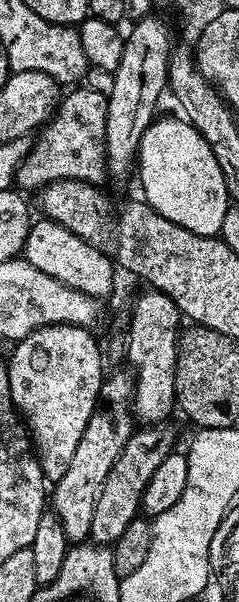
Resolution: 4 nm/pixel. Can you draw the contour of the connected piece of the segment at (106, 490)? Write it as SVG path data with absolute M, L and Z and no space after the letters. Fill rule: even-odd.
M170 421L144 425L136 429L125 448L121 448L121 456L117 456L113 468L109 468L109 476L105 476L105 484L101 484L97 505L93 508L90 536L92 543L115 543L119 536L124 535L129 522L140 517L141 496L145 492L145 484L149 484L153 472L157 472L161 460L165 460L165 456L169 456L176 449L175 430L171 425Z

